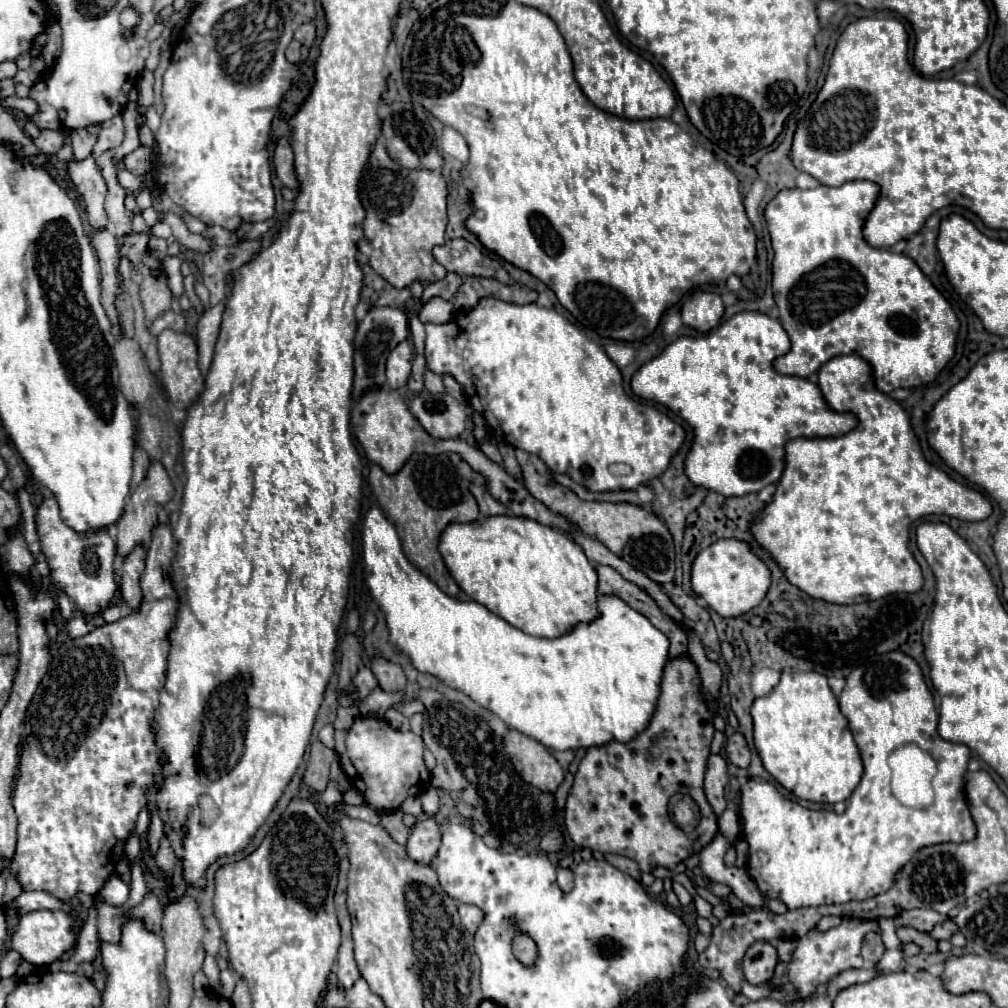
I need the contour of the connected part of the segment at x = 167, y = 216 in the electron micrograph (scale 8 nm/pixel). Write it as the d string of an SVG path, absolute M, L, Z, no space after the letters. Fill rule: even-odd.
M163 213L163 219L161 219L161 221L165 221L167 225L171 225L175 239L177 239L183 247L187 247L187 249L197 249L197 251L201 251L201 253L209 251L209 241L207 241L203 235L193 235L193 233L185 227L185 223L181 221L181 217L177 217L177 215L173 215L173 213Z

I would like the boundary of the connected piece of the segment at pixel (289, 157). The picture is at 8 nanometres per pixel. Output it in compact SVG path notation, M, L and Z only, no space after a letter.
M279 139L275 145L275 153L273 153L273 165L275 165L275 175L279 177L279 181L297 191L297 179L295 179L295 171L293 171L293 149L289 145L289 139Z

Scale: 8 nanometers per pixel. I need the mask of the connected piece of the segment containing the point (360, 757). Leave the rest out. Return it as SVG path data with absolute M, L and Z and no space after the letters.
M357 717L347 733L347 749L341 755L341 769L365 797L367 805L379 813L399 809L407 797L421 795L429 787L429 771L423 763L423 741L413 731L397 731L385 721Z

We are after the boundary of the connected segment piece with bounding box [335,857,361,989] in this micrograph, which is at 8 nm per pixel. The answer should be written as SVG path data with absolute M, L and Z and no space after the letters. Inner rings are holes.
M343 857L339 863L339 883L335 891L335 907L337 907L337 917L341 925L341 947L339 947L339 957L337 957L337 979L339 985L349 989L359 977L357 963L353 959L353 941L351 941L351 919L349 911L345 905L345 889L347 889L347 871L349 871L349 859Z

